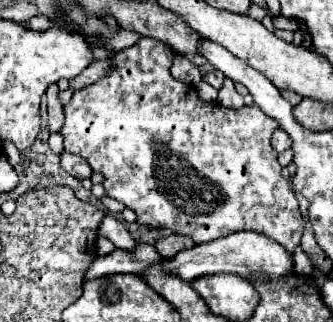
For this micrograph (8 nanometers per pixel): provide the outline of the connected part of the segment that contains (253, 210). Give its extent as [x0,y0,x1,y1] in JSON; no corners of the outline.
[61,38,305,254]

